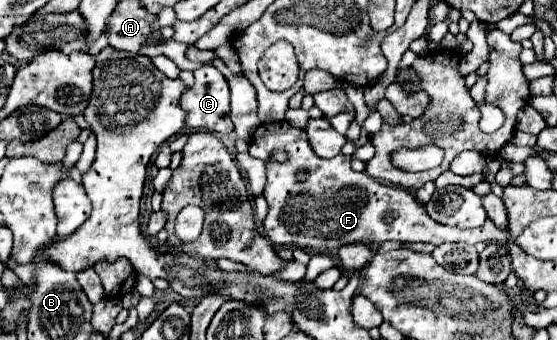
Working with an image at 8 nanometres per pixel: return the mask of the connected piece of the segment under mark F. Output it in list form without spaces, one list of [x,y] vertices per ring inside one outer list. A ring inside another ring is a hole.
[[[287,121],[259,125],[251,139],[249,155],[261,159],[267,167],[263,197],[269,203],[269,213],[263,221],[263,233],[277,247],[331,253],[351,243],[377,245],[383,241],[423,241],[439,245],[445,241],[463,241],[475,245],[479,241],[495,241],[505,245],[509,239],[509,233],[495,227],[489,219],[477,229],[455,229],[435,223],[427,215],[425,207],[405,189],[383,185],[367,173],[353,171],[349,155],[339,153],[333,159],[317,157],[307,141],[307,133]],[[275,151],[285,151],[287,161],[273,161],[271,155]],[[299,171],[305,171],[305,181],[297,179]]]

